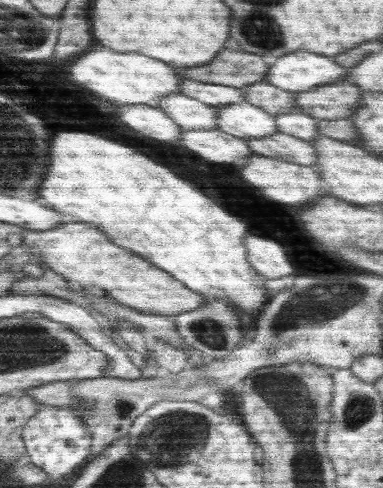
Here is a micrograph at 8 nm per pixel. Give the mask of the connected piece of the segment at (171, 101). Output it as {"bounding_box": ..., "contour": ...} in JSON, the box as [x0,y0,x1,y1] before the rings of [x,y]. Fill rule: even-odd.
{"bounding_box":[157,93,217,129],"contour":[[[172,93],[157,102],[157,107],[171,116],[184,129],[217,129],[217,112],[214,106],[204,104],[182,93]]]}

